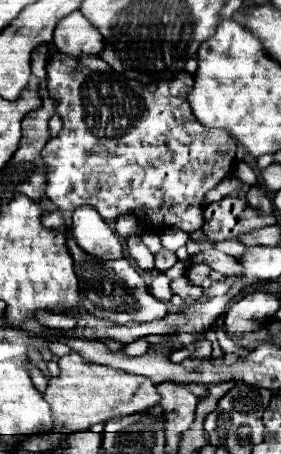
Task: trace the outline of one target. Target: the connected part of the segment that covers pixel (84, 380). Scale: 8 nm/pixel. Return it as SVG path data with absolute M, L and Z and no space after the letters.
M69 352L67 356L59 358L59 368L61 374L49 380L43 398L51 406L53 420L69 432L89 430L91 426L105 422L109 418L123 418L135 412L143 412L159 404L161 400L155 384L149 378L127 374L123 370L115 370L109 366L85 362L77 352Z

